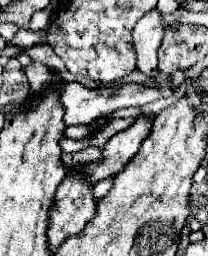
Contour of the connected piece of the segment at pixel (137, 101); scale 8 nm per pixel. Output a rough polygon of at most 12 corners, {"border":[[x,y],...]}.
{"border":[[166,75],[160,89],[122,85],[86,89],[62,85],[64,123],[80,125],[124,107],[170,97]]}

